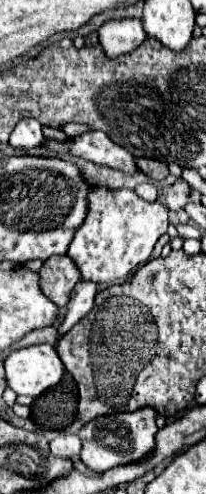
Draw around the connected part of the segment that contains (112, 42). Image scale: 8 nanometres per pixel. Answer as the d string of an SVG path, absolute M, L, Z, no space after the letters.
M123 17L123 19L109 19L99 29L99 41L109 53L109 57L125 55L137 49L147 39L143 29L143 21L137 17Z

